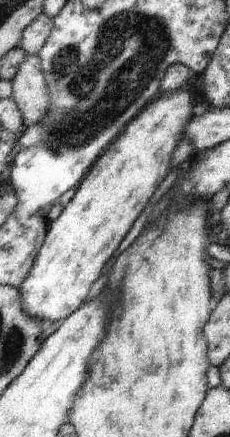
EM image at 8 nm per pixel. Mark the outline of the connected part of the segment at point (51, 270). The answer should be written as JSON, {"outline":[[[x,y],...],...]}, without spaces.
{"outline":[[[185,84],[167,98],[157,96],[128,122],[123,134],[117,136],[119,140],[110,144],[105,154],[92,164],[76,187],[73,198],[69,200],[58,218],[49,223],[43,244],[37,252],[35,264],[31,266],[21,288],[17,289],[21,290],[23,310],[27,312],[27,316],[35,320],[45,320],[43,324],[50,325],[52,322],[69,316],[85,302],[93,282],[103,274],[107,260],[115,254],[115,250],[119,248],[127,232],[131,230],[133,222],[139,218],[139,214],[147,206],[149,198],[155,194],[159,184],[169,174],[175,146],[183,140],[185,126],[193,118],[194,93],[190,92],[189,86]]]}

